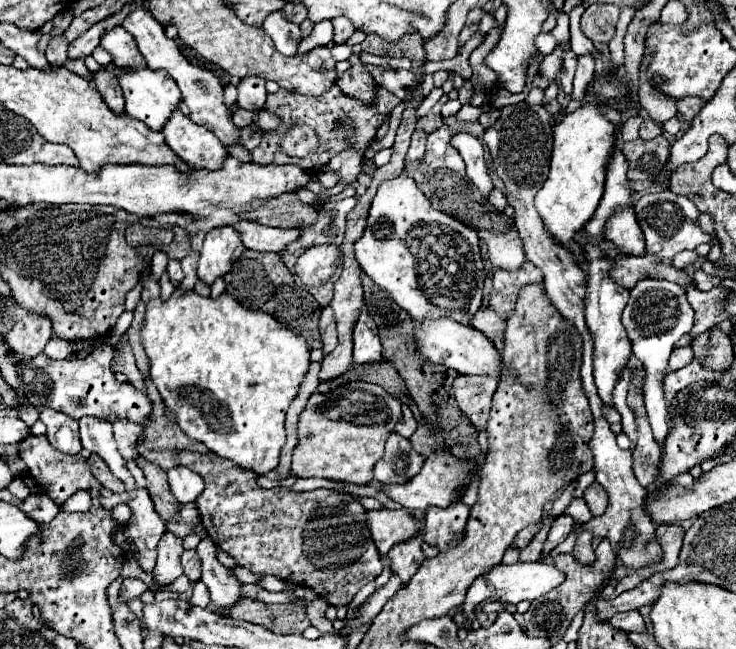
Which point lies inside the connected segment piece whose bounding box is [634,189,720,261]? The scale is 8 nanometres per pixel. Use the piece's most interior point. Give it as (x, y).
(669, 221)

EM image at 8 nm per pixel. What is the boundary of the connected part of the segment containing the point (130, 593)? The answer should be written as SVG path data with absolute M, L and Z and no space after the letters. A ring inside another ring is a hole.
M124 579L122 589L120 589L120 601L128 603L134 597L140 597L144 591L148 589L146 583L142 583L140 579Z

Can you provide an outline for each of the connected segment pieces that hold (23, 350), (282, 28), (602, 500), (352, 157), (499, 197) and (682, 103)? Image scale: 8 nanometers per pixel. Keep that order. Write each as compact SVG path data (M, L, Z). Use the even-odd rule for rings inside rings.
M32 315L20 319L18 325L4 337L6 353L18 353L26 359L40 355L52 337L52 323L42 315Z
M274 11L266 17L262 29L272 37L272 41L276 43L276 49L282 55L294 55L298 49L298 43L302 39L300 35L300 27L290 23L288 19L282 17L282 11Z
M594 481L594 483L584 491L584 501L586 501L590 513L592 513L594 517L598 517L598 515L604 513L606 505L608 505L608 495L606 495L604 487L602 487L598 481Z
M346 149L340 155L334 155L334 159L330 159L328 167L342 177L342 183L348 183L348 181L354 181L356 175L362 171L362 167L360 167L362 157L364 157L362 151Z
M494 189L492 193L490 193L490 199L488 199L500 213L506 213L508 217L510 217L510 221L514 221L514 209L508 205L508 201L506 201L506 197L500 193L500 189Z
M684 97L684 99L678 99L676 101L676 109L678 109L678 115L684 123L692 123L694 119L694 113L698 113L702 107L706 105L706 99L700 99L700 97Z

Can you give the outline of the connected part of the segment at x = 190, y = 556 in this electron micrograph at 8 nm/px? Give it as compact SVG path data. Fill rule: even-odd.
M184 551L182 553L182 567L184 567L184 575L188 575L194 581L200 579L202 575L202 563L198 563L198 553L196 551Z

